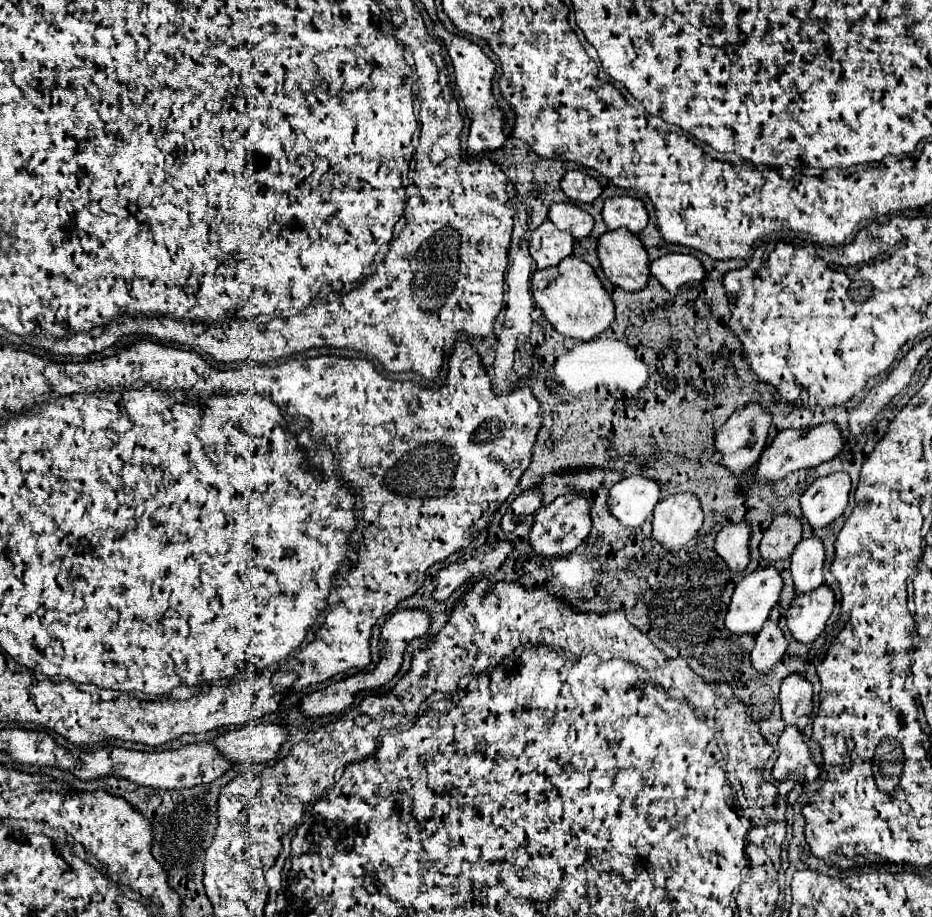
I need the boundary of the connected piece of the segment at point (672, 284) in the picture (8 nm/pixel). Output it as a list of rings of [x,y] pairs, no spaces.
[[[668,253],[650,263],[650,275],[672,295],[694,289],[704,277],[702,263],[694,255]]]

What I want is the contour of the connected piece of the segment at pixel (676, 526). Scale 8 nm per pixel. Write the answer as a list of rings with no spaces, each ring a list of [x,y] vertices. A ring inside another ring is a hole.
[[[680,493],[662,499],[654,507],[652,537],[666,549],[684,547],[702,527],[700,501],[692,493]]]

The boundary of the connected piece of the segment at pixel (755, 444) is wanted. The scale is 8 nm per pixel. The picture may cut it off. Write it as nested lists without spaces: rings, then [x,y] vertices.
[[[750,403],[746,409],[736,411],[724,423],[724,427],[720,431],[716,431],[716,437],[714,437],[714,449],[722,455],[720,465],[724,469],[732,471],[732,475],[744,475],[744,471],[752,469],[756,465],[756,461],[760,459],[760,453],[764,451],[770,421],[772,421],[772,417],[758,403]]]

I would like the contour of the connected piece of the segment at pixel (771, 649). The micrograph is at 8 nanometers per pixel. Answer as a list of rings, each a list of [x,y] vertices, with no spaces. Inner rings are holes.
[[[768,619],[764,623],[764,627],[760,629],[760,633],[756,635],[756,645],[750,653],[752,667],[760,673],[768,673],[782,659],[782,655],[786,651],[786,645],[788,645],[788,641],[784,639],[778,625]]]

